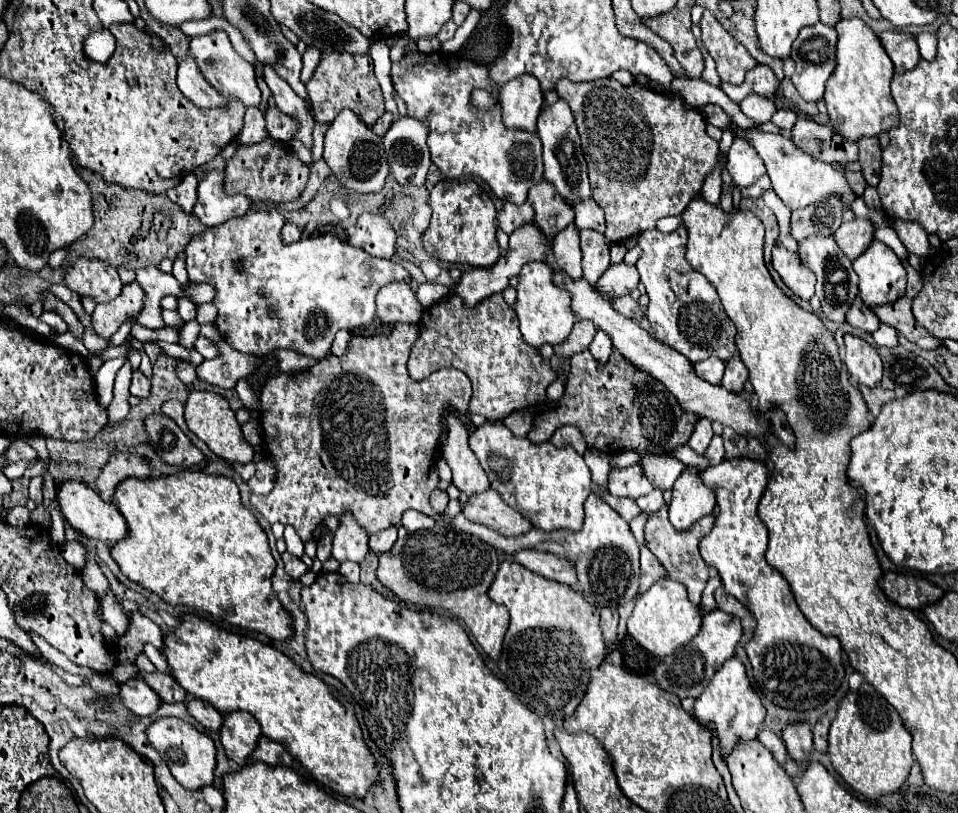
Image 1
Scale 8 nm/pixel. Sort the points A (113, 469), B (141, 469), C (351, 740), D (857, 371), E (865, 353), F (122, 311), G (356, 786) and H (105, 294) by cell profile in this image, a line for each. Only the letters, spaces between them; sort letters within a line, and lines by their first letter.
A B
C G
D E
F
H

